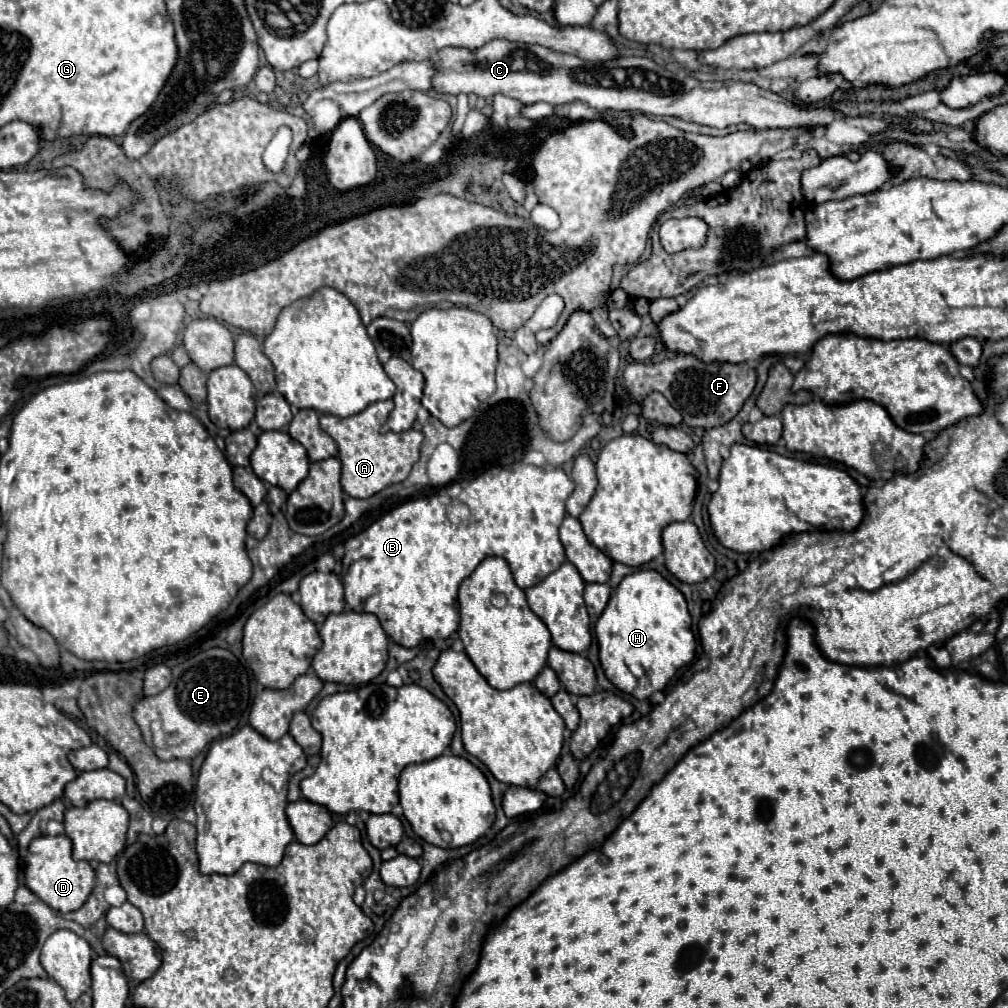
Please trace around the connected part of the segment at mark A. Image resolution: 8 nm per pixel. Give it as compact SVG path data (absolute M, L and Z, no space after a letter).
M377 401L369 405L365 411L353 415L353 417L335 417L335 415L319 415L321 429L331 435L339 447L339 459L341 459L341 485L343 491L357 499L373 497L375 493L383 491L385 487L403 481L413 463L419 459L419 447L421 447L421 431L409 429L403 433L381 433L381 425L387 421L387 415L393 409L393 401Z

